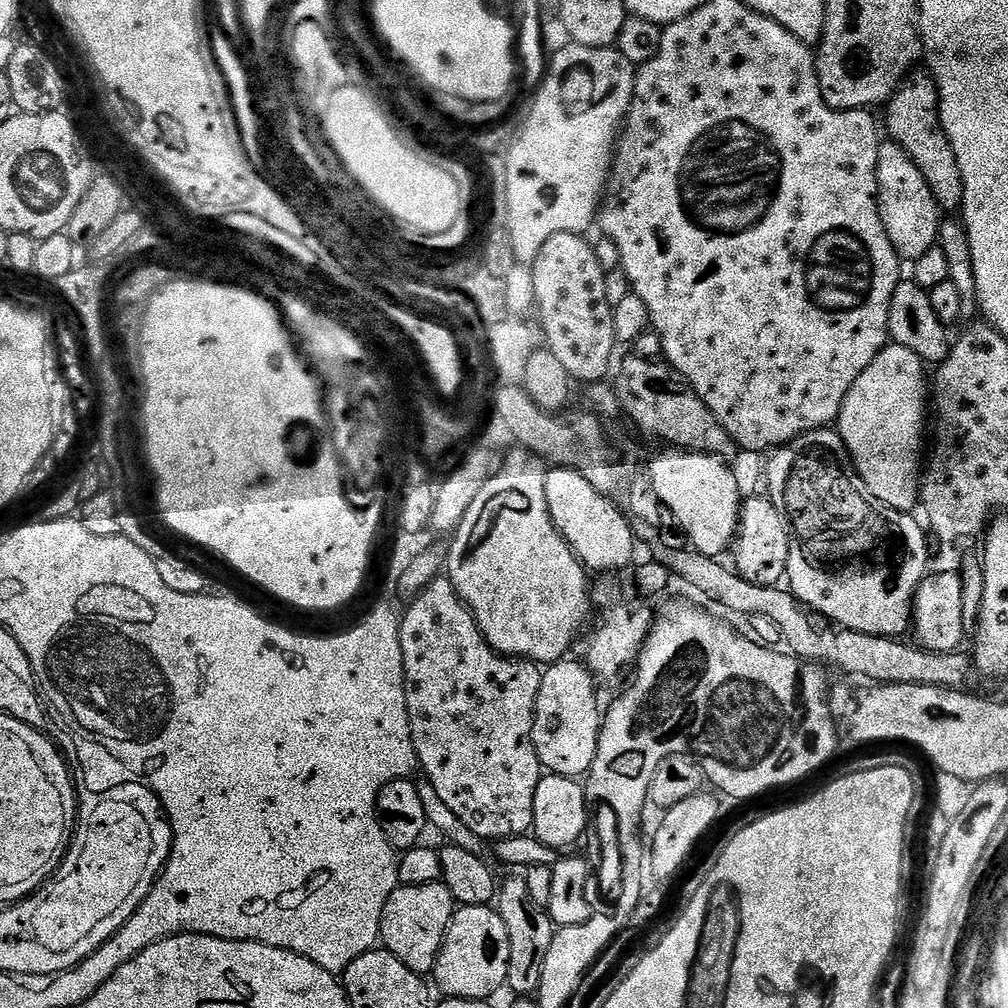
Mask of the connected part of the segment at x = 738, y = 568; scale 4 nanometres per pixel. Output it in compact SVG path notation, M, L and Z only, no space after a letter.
M771 499L743 501L740 510L740 526L736 530L734 553L735 571L743 580L749 580L763 588L779 585L785 579L790 554L790 529L778 508L772 506Z

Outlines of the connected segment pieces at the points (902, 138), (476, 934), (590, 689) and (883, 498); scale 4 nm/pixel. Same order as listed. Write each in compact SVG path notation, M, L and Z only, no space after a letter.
M916 70L901 84L895 96L886 105L888 111L888 132L891 139L922 170L922 178L926 178L926 186L934 194L941 209L945 213L961 207L964 202L962 186L962 170L958 170L958 158L954 158L954 150L950 146L950 138L946 138L946 130L940 121L940 95L936 89L936 80L924 70Z
M492 906L457 907L452 913L452 921L446 930L446 938L436 959L434 977L436 984L444 991L445 997L454 1000L488 1000L508 982L510 966L510 934L506 934L506 922L502 922L500 913Z
M573 658L557 660L543 669L538 686L536 713L532 727L534 750L545 773L554 776L587 777L598 754L602 704L596 693L597 677L587 663Z
M889 343L858 374L858 382L850 386L840 411L838 431L848 448L848 455L856 473L870 486L870 494L878 498L886 507L899 512L912 512L921 503L920 489L922 487L922 460L920 464L920 451L924 448L924 415L930 412L930 384L924 381L926 365L910 350L902 346Z

